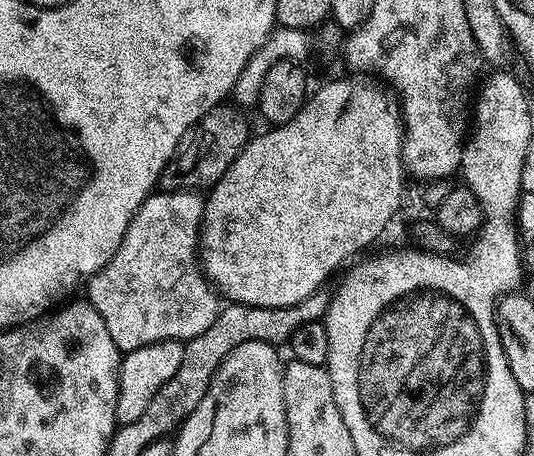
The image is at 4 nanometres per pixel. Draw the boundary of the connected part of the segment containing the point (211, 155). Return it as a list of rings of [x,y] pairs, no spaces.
[[[228,106],[210,109],[210,113],[203,115],[185,135],[176,155],[160,175],[159,186],[163,190],[199,192],[201,189],[211,189],[223,177],[226,169],[234,165],[238,153],[242,153],[242,149],[248,144],[250,130],[248,131],[248,119],[244,116],[247,114],[239,106]]]

